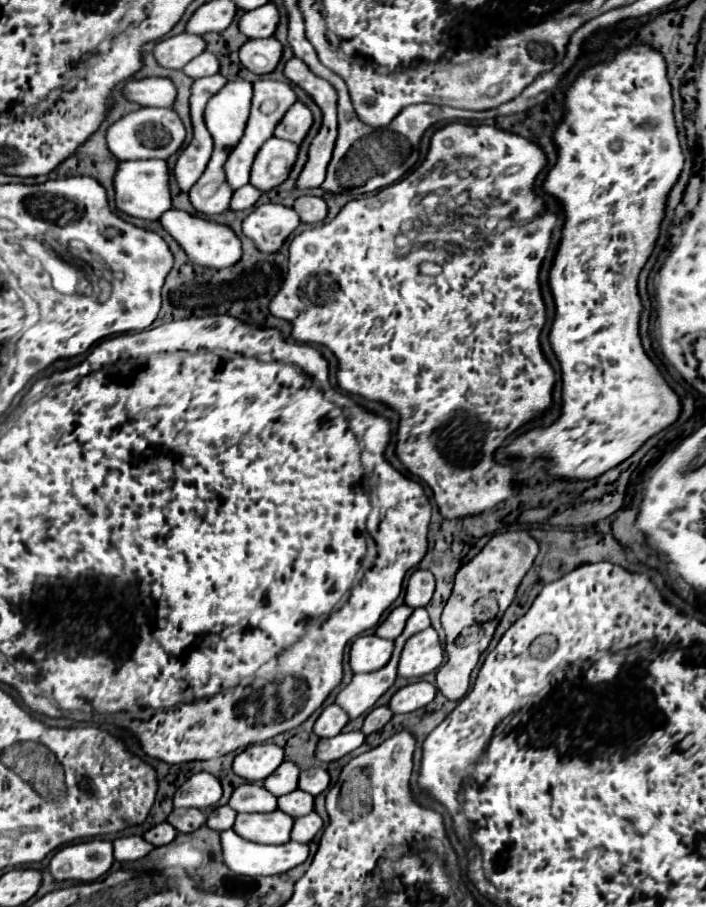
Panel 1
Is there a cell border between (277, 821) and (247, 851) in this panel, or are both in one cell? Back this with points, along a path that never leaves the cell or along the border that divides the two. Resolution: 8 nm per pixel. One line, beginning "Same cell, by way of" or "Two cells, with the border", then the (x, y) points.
Two cells, with the border (232, 829), (238, 836), (244, 837), (246, 840), (256, 844), (280, 845), (286, 844), (291, 839)

